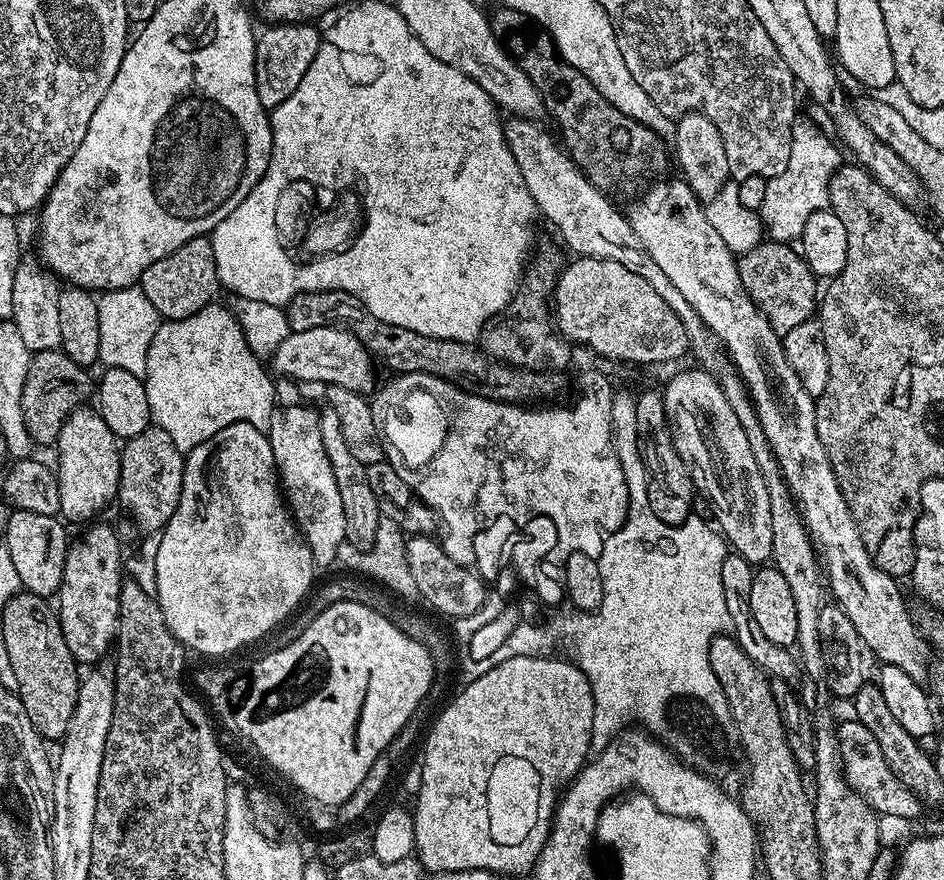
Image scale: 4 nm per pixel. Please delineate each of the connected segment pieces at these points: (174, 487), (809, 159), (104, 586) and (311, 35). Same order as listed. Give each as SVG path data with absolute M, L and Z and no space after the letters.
M149 426L123 445L120 453L121 476L118 500L124 503L132 520L144 534L163 530L180 505L180 487L184 477L185 457L174 446L166 430Z
M797 122L792 128L792 141L790 142L790 162L777 176L771 177L766 186L766 198L758 210L760 223L764 225L767 235L773 241L792 242L794 238L803 237L804 227L808 213L813 211L817 203L816 196L823 197L830 187L830 181L835 177L841 167L840 152L832 145L829 133L822 130L818 125L811 122Z
M91 523L88 526L90 528L69 543L63 566L63 582L56 595L56 613L60 620L60 629L72 657L77 662L81 661L82 648L88 648L86 660L90 664L96 663L103 656L111 636L113 639L118 628L121 568L124 558L115 530L108 524L96 523Z
M308 22L285 24L273 23L264 33L256 36L256 61L254 62L254 74L256 75L256 89L258 90L258 102L266 110L282 106L294 90L298 90L298 82L302 82L302 74L310 70L310 62L314 60L314 54L320 48L322 39L321 29Z

